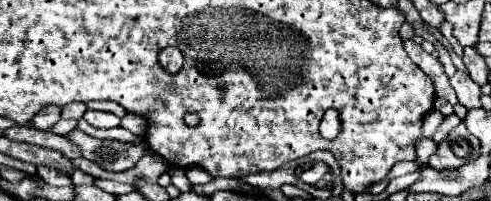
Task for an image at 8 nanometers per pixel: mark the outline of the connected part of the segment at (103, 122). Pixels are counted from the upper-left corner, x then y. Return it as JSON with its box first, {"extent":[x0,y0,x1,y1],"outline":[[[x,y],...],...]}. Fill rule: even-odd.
{"extent":[84,111,120,129],"outline":[[[86,111],[84,119],[92,127],[102,127],[102,129],[110,129],[110,127],[118,127],[120,125],[120,119],[114,113],[106,113],[106,111]]]}

